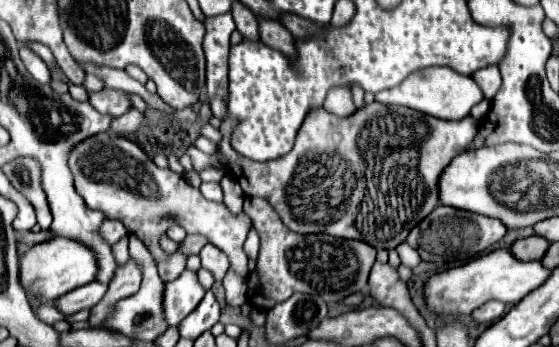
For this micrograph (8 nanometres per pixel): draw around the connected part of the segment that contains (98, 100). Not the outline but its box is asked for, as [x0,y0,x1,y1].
[88,87,130,117]

